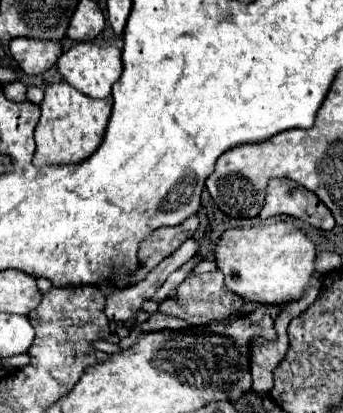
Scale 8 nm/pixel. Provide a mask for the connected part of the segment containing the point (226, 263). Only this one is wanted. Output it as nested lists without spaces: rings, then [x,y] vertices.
[[[283,221],[273,225],[227,229],[215,245],[215,263],[225,275],[225,287],[243,299],[263,305],[281,305],[301,299],[315,269],[315,255],[315,245],[309,237],[295,225]]]

